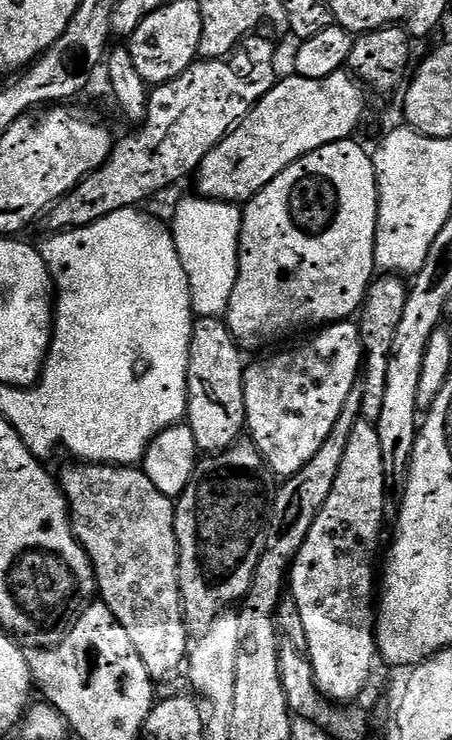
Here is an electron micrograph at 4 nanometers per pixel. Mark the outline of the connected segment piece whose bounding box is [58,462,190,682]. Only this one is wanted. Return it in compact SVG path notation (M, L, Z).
M68 462L61 472L58 472L58 483L61 492L68 499L68 515L72 518L72 529L78 538L80 545L86 550L90 562L94 566L96 575L96 587L99 599L118 618L122 630L130 634L130 642L134 642L134 650L138 650L138 658L146 666L148 673L152 675L153 681L160 682L167 676L172 676L176 671L183 669L186 664L186 657L189 655L190 633L187 624L184 623L184 604L180 601L180 579L178 570L180 569L180 551L178 550L178 538L176 537L176 505L173 497L162 494L154 482L144 471L136 466L117 466L114 464L89 464L87 462Z

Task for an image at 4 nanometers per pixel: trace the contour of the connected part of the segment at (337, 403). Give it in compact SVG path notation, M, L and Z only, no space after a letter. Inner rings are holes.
M351 319L337 320L334 324L323 325L315 333L313 340L305 342L301 348L292 348L289 352L280 352L269 360L256 360L244 370L244 419L246 432L251 443L262 454L264 463L268 465L273 477L287 478L298 474L314 454L318 454L318 446L326 442L326 434L330 434L330 426L338 422L338 414L342 414L342 406L346 406L346 394L357 387L358 377L364 363L364 347L360 337L360 325Z

